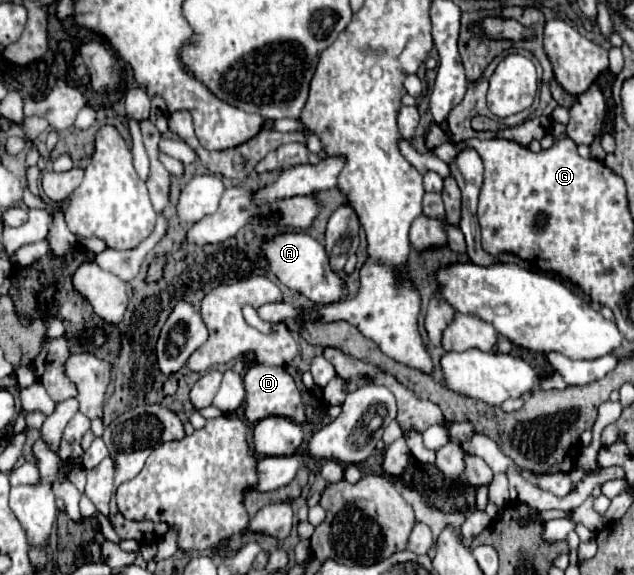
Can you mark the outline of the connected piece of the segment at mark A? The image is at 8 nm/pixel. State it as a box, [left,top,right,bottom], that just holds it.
[265,232,343,304]

